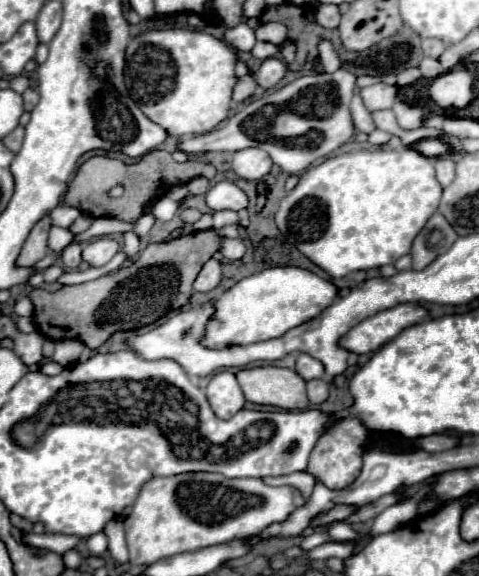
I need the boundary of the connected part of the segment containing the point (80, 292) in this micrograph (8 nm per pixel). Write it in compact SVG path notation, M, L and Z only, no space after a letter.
M199 231L163 243L151 243L141 257L121 267L115 273L87 281L81 285L65 285L55 293L43 289L29 291L35 313L33 321L43 337L63 341L79 339L89 349L99 349L115 331L133 331L143 325L155 323L165 313L175 311L189 303L191 285L201 271L203 263L219 251L219 237L215 231Z

